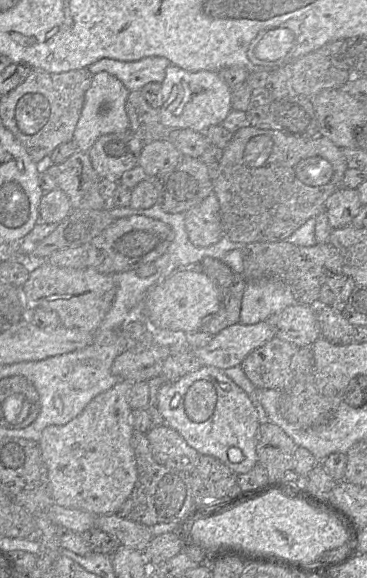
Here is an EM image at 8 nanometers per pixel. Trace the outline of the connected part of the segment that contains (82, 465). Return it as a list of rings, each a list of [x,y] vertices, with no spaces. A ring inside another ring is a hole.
[[[119,380],[111,389],[93,398],[83,411],[64,425],[49,425],[42,431],[38,441],[48,472],[49,489],[53,503],[66,508],[90,512],[96,516],[117,514],[132,493],[137,481],[137,462],[132,436],[134,428],[128,404],[132,382]]]

